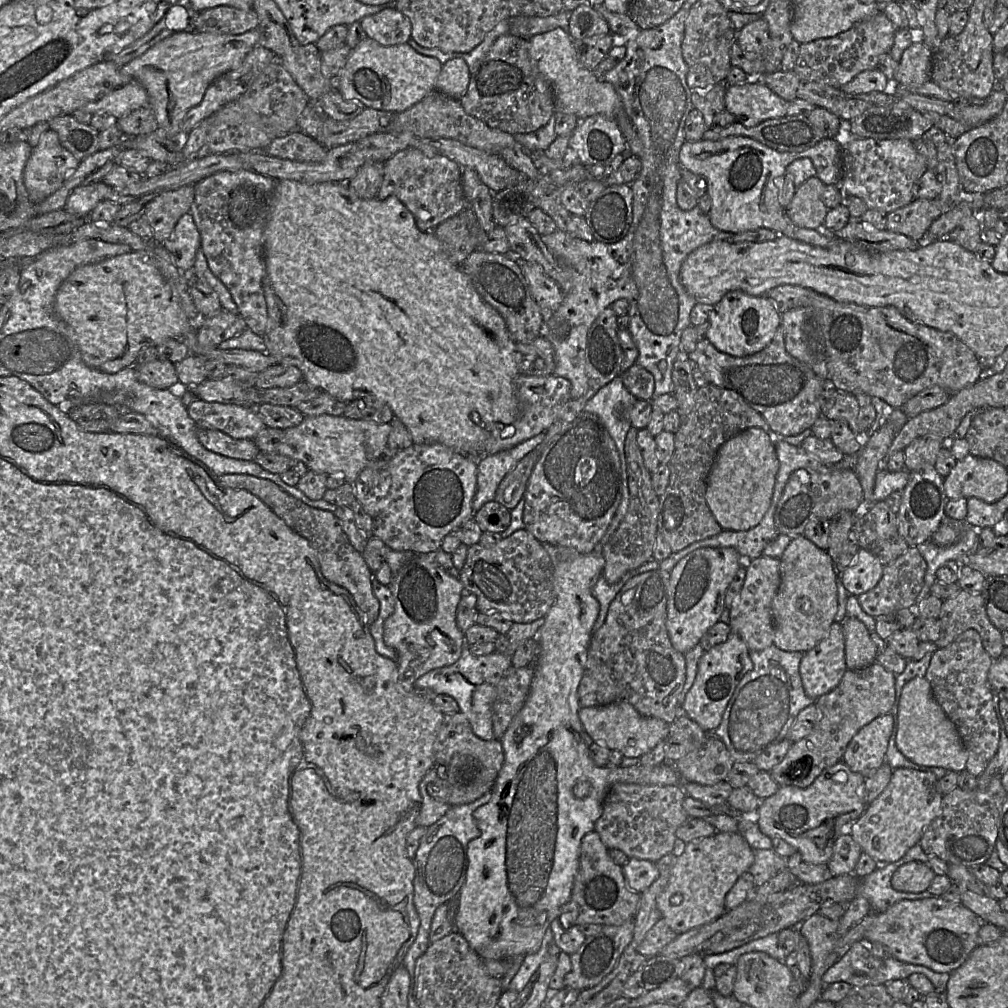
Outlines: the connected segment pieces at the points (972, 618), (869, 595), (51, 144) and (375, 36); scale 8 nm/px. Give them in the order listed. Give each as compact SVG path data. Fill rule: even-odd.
M961 589L955 596L943 601L940 619L940 636L935 642L938 648L944 648L952 643L960 634L969 629L976 630L981 636L983 647L993 660L1001 657L1004 649L1002 631L990 621L985 601L981 593L971 593Z
M909 546L907 551L895 561L885 565L878 584L857 598L863 610L874 618L901 608L915 608L915 601L920 593L927 570L927 562L917 546Z
M50 129L44 132L24 168L23 180L29 199L37 204L54 194L79 164L61 145L56 132Z
M396 8L364 17L361 26L369 38L382 46L407 43L411 38L411 22Z

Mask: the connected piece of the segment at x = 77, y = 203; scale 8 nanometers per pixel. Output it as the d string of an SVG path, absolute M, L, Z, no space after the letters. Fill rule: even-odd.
M103 181L92 183L86 186L79 186L70 193L64 209L75 217L87 218L96 205L100 201L105 200L105 197L110 191L110 188L111 187L105 184Z

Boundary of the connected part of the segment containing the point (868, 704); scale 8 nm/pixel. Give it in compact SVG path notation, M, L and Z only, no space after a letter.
M877 661L863 669L847 669L840 683L815 701L819 708L818 722L808 736L792 744L783 760L770 770L771 777L779 786L809 787L825 768L842 761L849 742L862 727L892 711L895 684L896 675Z

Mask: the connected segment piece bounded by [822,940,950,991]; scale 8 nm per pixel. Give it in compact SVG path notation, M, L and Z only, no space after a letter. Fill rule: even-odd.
M862 940L852 945L849 951L835 962L823 974L822 980L825 985L843 981L852 987L862 987L866 985L886 984L889 981L898 979L908 979L914 973L924 974L938 991L946 991L950 973L937 973L928 967L901 962L894 957L878 958L870 951L870 942Z

